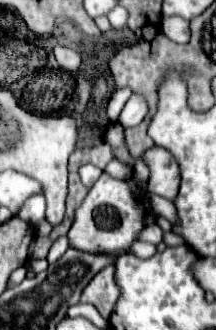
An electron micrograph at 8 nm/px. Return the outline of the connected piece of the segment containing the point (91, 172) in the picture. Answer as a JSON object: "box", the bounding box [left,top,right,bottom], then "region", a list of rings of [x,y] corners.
{"box":[79,164,101,188],"region":[[[85,164],[85,166],[79,168],[79,176],[81,176],[81,182],[83,182],[87,188],[91,188],[91,186],[95,184],[95,180],[101,176],[101,168],[97,168],[97,166],[93,166],[93,164]]]}

